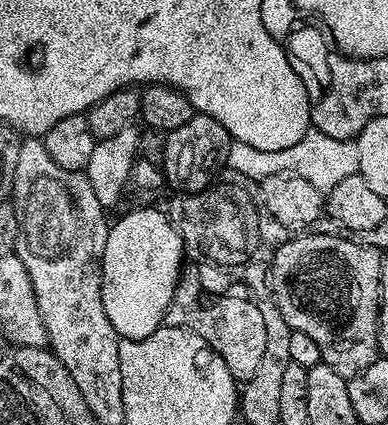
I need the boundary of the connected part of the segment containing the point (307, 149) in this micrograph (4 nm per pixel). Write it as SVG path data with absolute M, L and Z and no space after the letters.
M309 131L294 147L286 147L286 151L258 151L258 147L250 147L247 143L233 141L228 152L227 168L238 175L246 175L253 183L259 183L263 177L278 175L279 173L293 173L302 175L314 187L321 191L333 189L342 179L358 172L358 147L355 140L343 141L330 139L330 135L322 135Z

